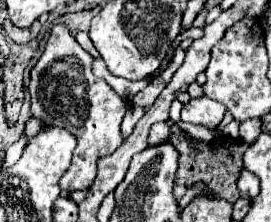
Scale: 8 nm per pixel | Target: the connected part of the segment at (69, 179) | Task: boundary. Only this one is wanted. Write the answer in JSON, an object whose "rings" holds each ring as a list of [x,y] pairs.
{"rings":[[[56,24],[46,42],[44,54],[38,64],[32,68],[30,78],[30,114],[38,118],[44,126],[60,126],[72,132],[78,140],[72,166],[60,179],[62,190],[74,192],[92,186],[98,170],[98,158],[112,154],[122,144],[120,124],[128,112],[128,102],[116,94],[116,90],[102,78],[96,78],[92,72],[94,58],[76,42],[70,30],[62,24]]]}

